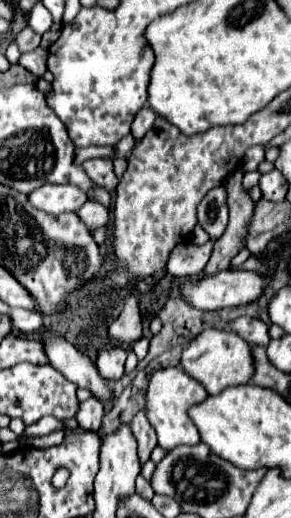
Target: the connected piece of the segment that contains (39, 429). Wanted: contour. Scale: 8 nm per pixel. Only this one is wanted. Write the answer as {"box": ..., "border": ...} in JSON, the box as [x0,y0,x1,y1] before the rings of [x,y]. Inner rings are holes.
{"box":[25,417,65,435],"border":[[[43,417],[41,421],[37,421],[35,425],[29,425],[25,429],[25,435],[49,435],[53,431],[59,431],[59,429],[65,429],[65,423],[59,421],[59,419],[53,419],[53,417]]]}

